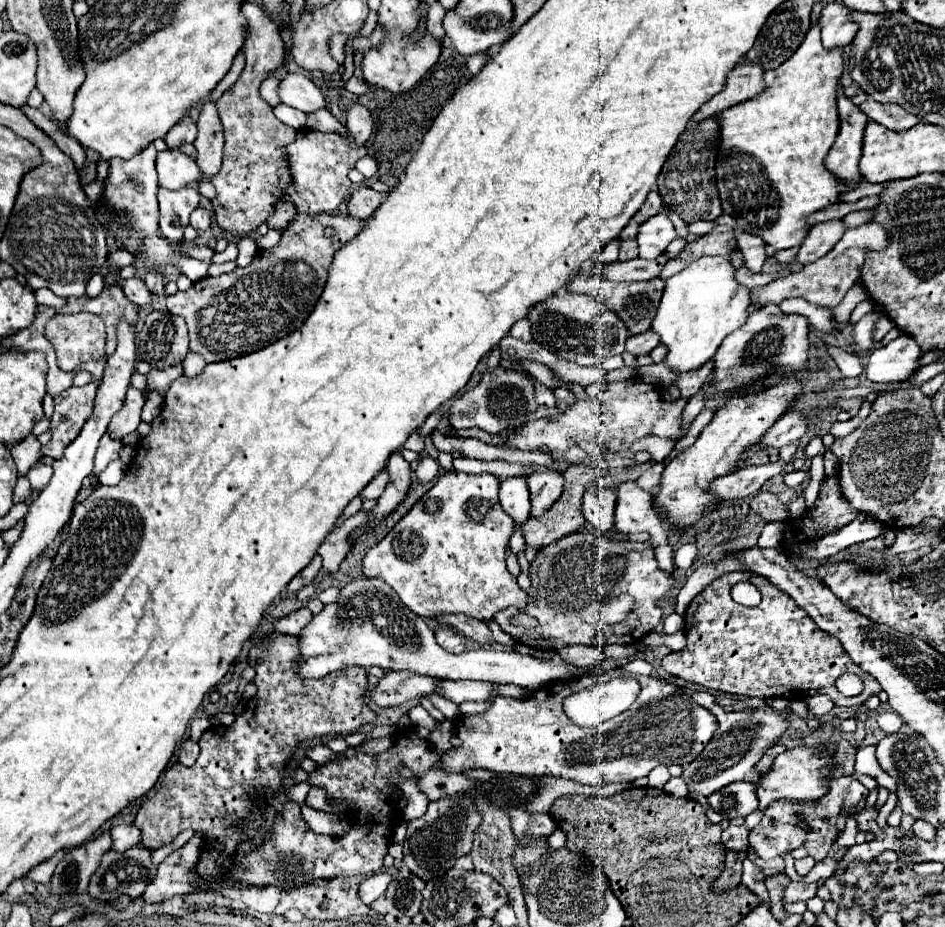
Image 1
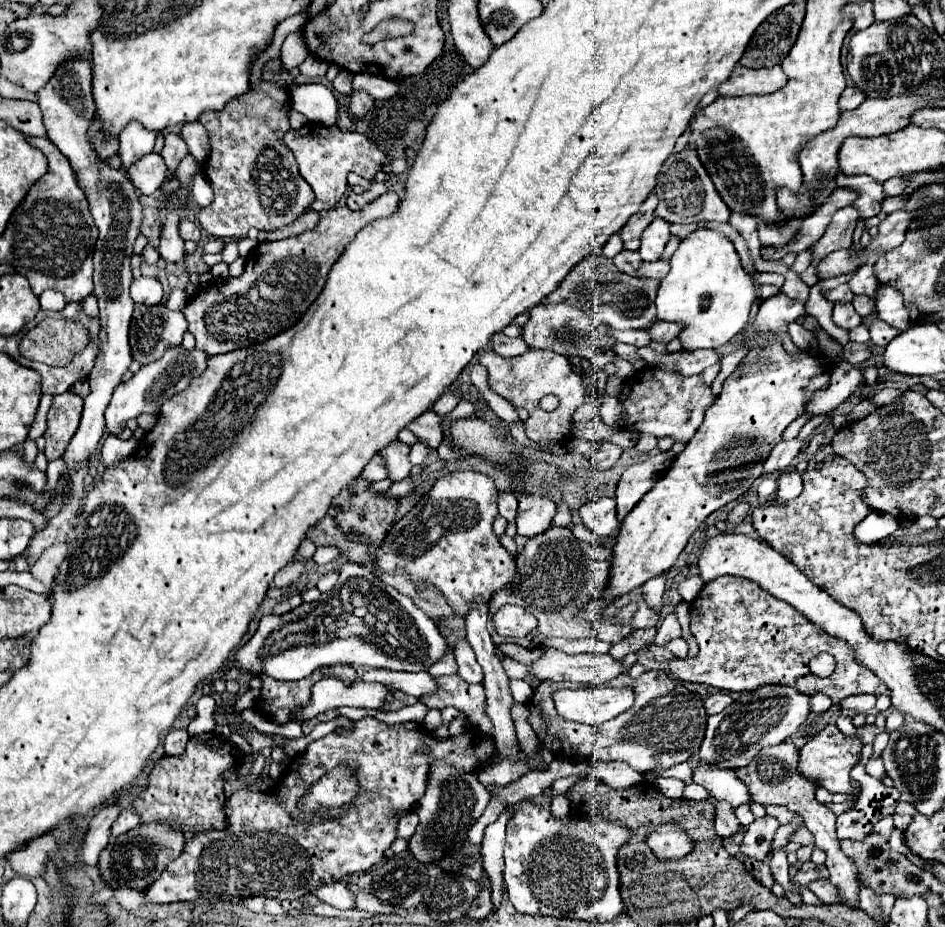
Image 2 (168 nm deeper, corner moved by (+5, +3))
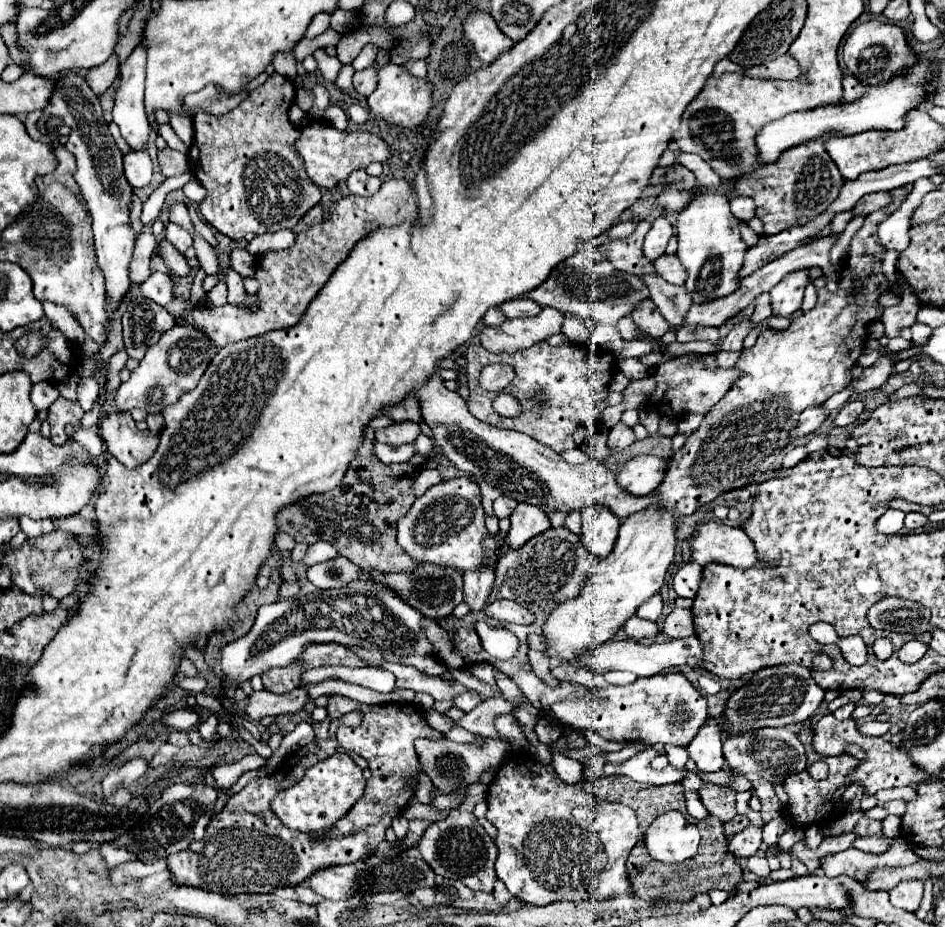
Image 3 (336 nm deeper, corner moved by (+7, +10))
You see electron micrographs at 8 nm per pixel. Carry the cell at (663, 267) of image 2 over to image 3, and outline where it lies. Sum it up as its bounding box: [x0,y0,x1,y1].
[653,255,687,285]

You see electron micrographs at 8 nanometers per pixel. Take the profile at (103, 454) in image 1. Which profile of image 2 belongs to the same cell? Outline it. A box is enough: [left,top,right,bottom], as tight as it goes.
[105,346,207,436]

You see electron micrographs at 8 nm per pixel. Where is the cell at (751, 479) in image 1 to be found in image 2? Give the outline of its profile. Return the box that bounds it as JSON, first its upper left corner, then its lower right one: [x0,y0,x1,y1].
[763,440,805,474]

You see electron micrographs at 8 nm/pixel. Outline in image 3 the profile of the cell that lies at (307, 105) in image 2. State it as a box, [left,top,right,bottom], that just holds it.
[325,105,349,131]

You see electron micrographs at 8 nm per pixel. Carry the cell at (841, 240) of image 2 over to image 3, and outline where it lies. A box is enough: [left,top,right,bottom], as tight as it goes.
[853,191,893,215]

